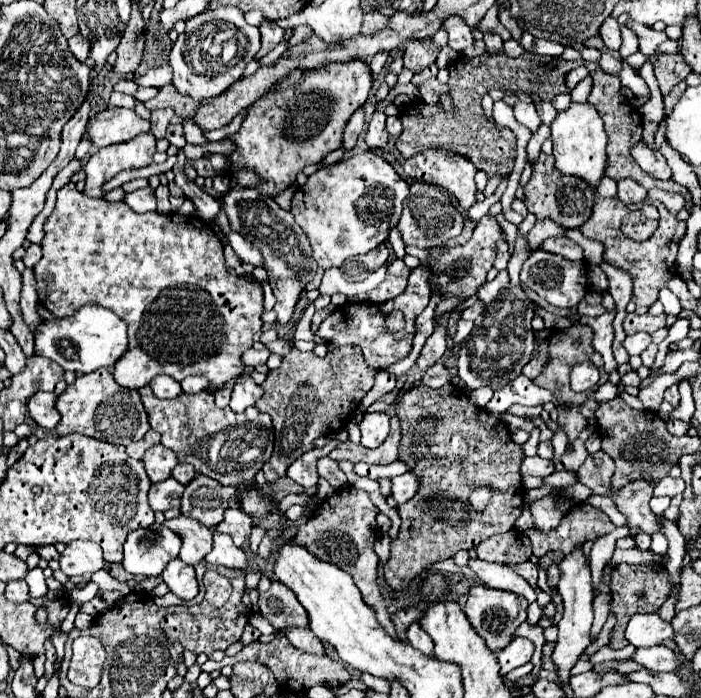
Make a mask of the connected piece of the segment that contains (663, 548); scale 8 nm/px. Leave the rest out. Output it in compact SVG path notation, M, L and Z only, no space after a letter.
M662 533L652 535L650 550L656 554L665 554L667 552L668 542Z

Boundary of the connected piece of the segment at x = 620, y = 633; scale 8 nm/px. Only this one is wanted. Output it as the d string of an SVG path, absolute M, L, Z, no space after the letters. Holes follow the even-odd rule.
M642 563L642 565L616 565L612 571L612 583L616 583L616 627L612 629L612 637L610 637L610 647L612 649L620 649L624 645L628 645L628 641L624 639L624 629L630 621L632 615L636 613L656 613L662 603L668 599L668 595L672 593L670 587L670 577L668 571L662 563ZM640 591L646 591L646 595L642 597Z

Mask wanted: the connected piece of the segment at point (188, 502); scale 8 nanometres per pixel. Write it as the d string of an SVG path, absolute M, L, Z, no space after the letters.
M196 475L184 489L182 515L200 521L206 527L214 527L222 521L234 493L236 487L224 487L210 477Z

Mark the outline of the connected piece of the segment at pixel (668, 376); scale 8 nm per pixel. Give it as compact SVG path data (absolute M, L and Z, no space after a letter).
M662 373L662 375L658 375L646 389L640 389L638 397L640 397L640 401L644 403L646 411L656 411L656 409L660 407L660 403L662 403L664 391L666 391L670 385L674 385L674 383L678 383L678 379L674 377L674 373Z

